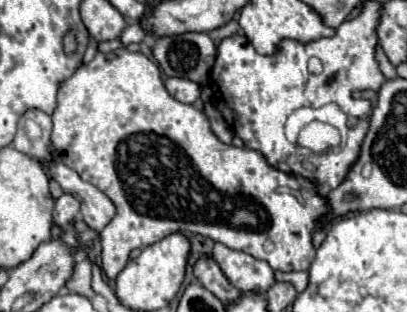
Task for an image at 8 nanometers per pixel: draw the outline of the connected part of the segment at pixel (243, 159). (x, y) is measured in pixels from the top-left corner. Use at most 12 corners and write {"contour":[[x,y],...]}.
{"contour":[[96,53],[52,113],[116,207],[114,285],[182,231],[308,271],[310,179],[222,143],[158,65]]}

